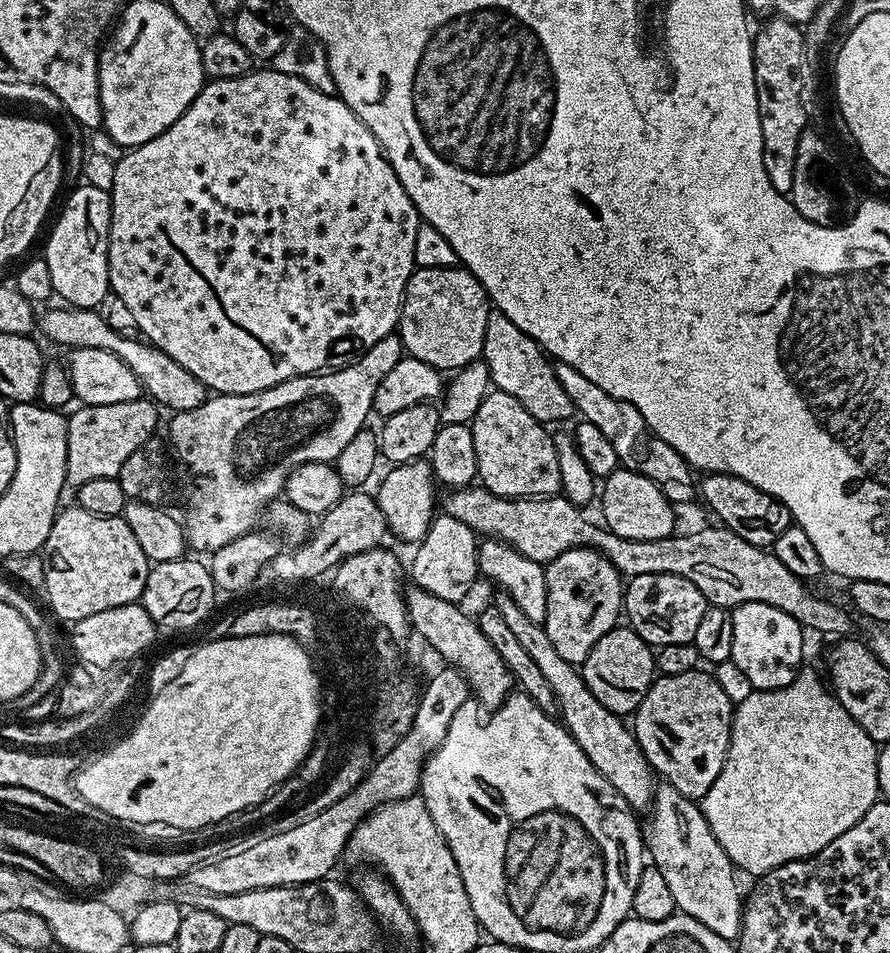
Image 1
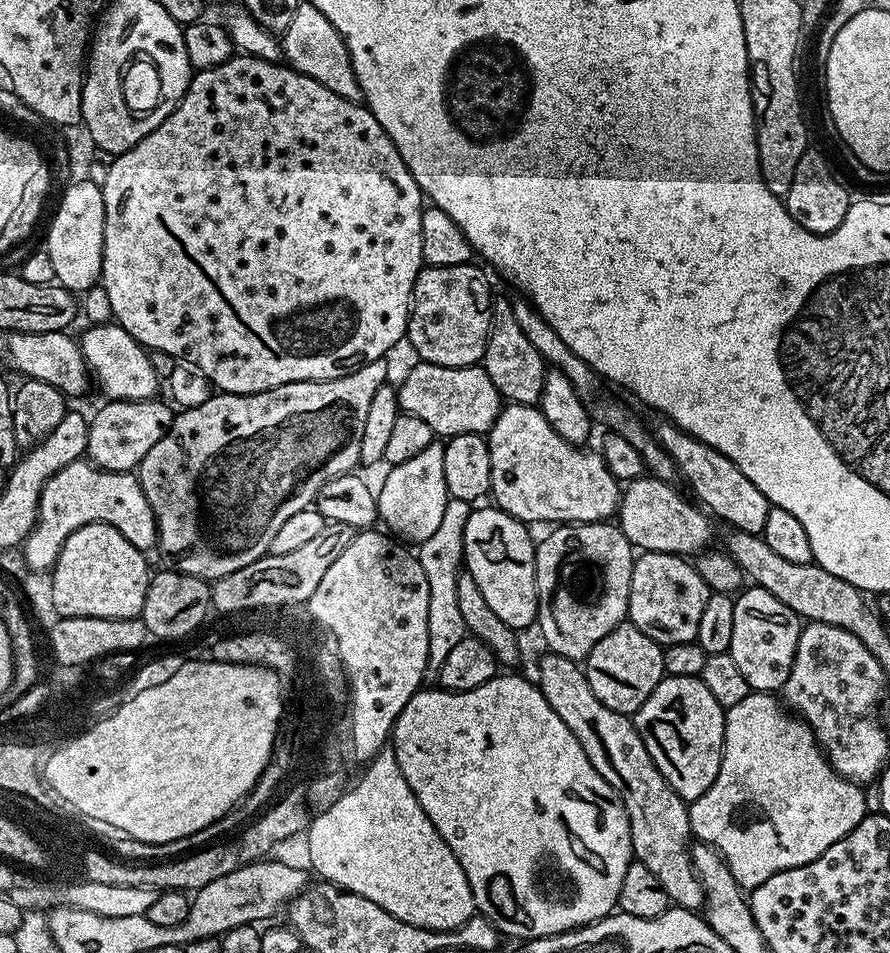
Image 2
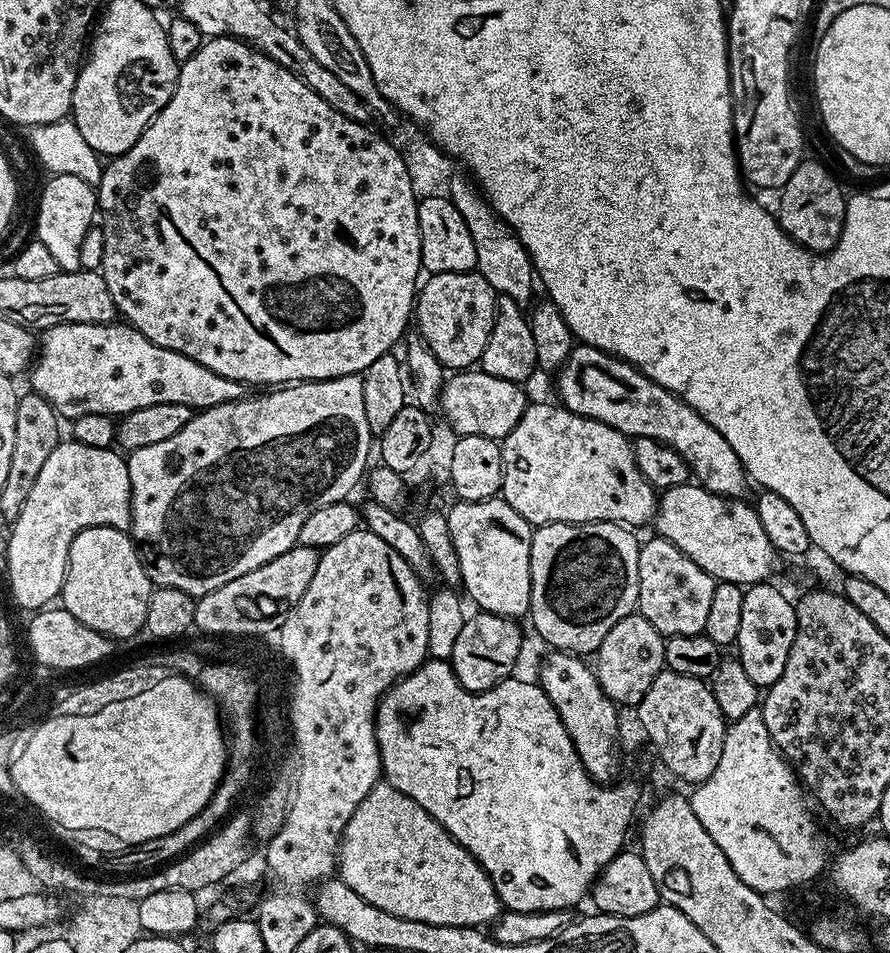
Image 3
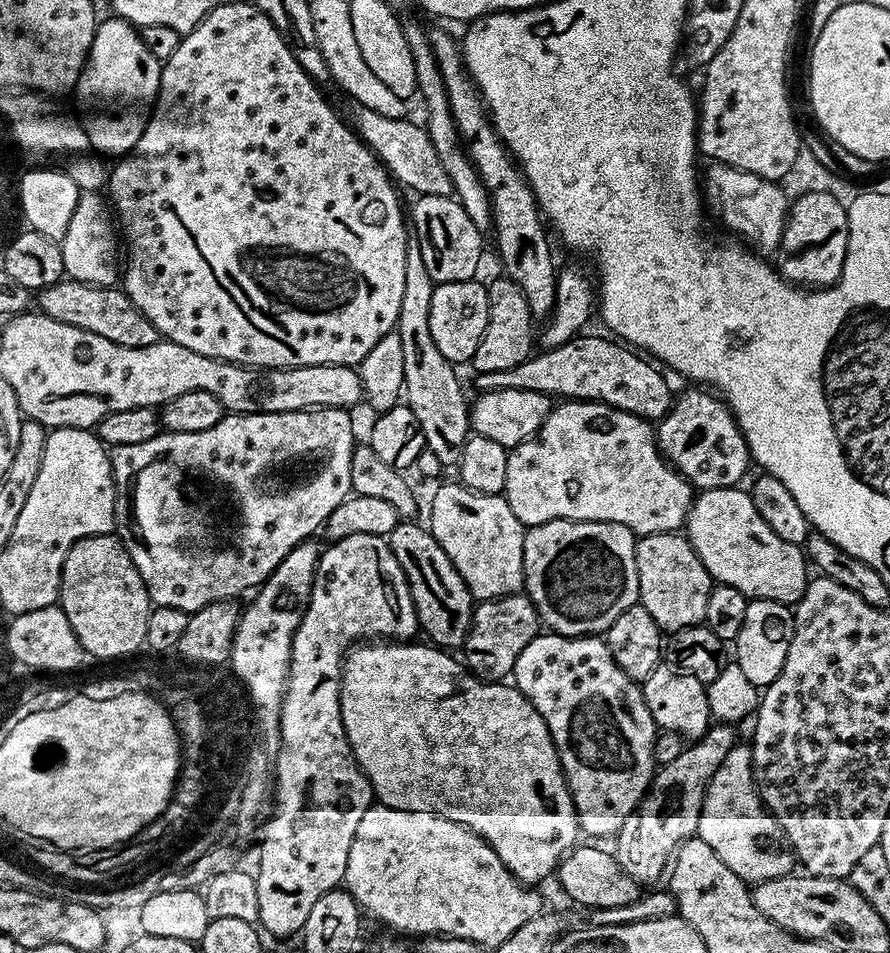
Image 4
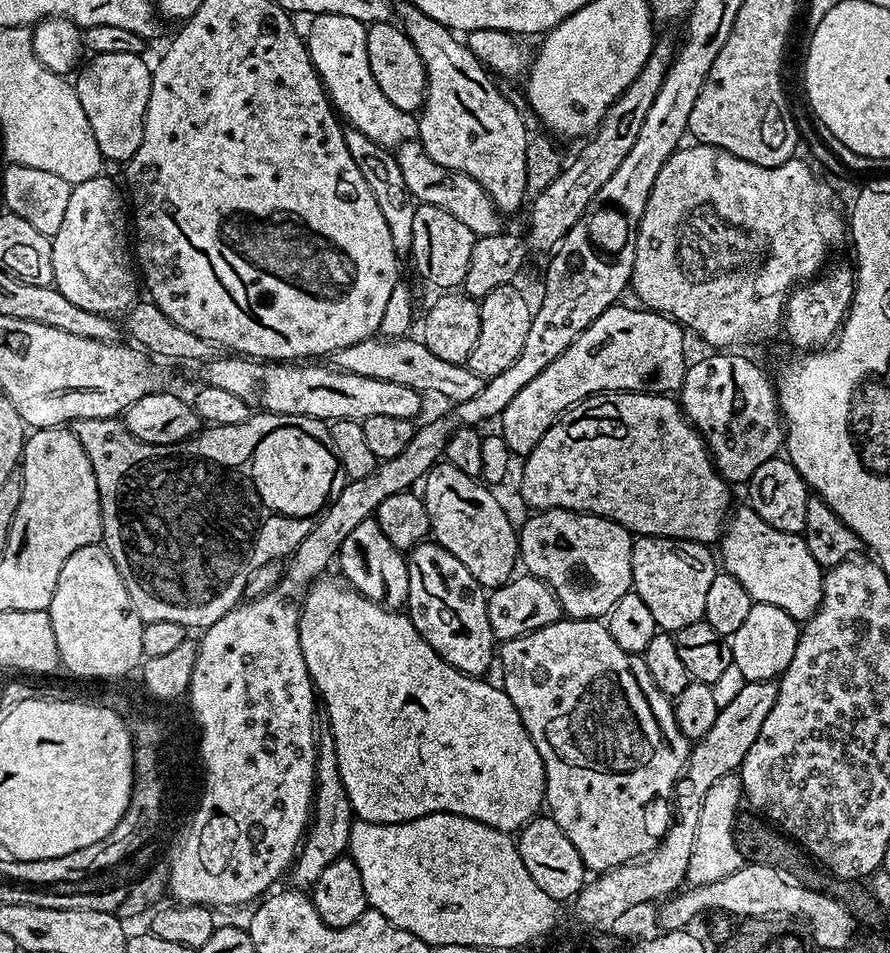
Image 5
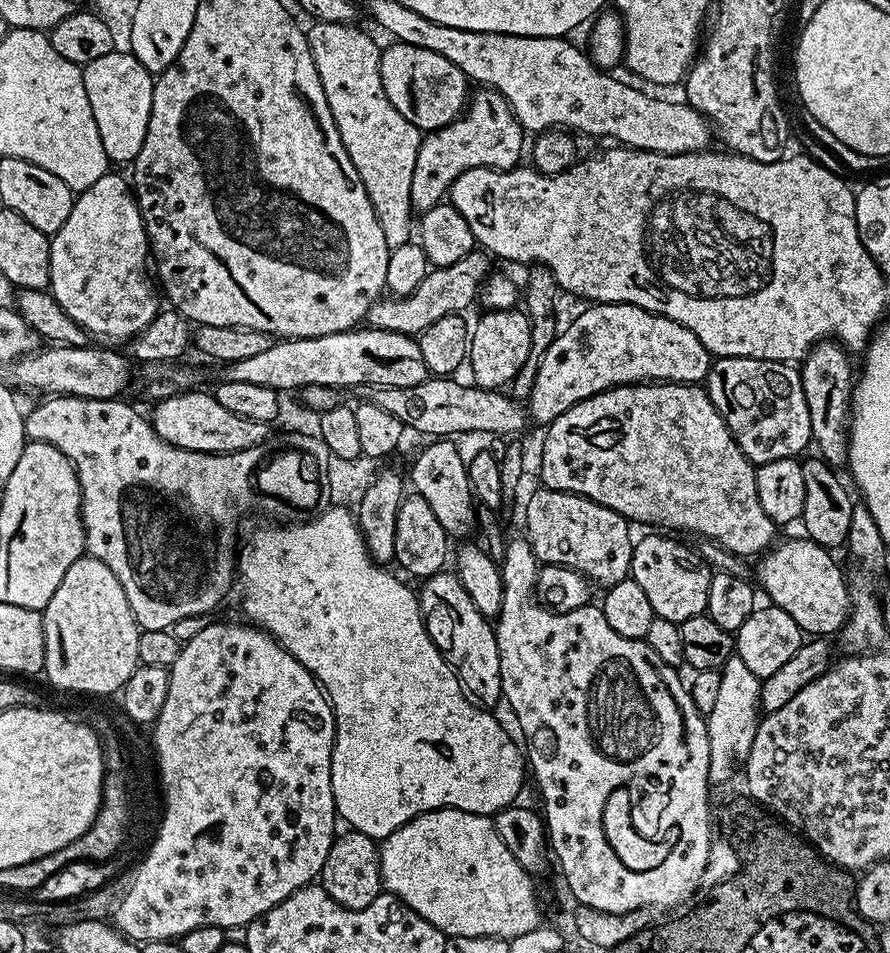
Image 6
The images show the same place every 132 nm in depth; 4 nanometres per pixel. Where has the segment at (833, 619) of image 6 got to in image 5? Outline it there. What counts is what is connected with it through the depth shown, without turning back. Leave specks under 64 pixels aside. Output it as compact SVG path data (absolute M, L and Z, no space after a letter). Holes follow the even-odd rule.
M751 506L743 507L729 515L718 541L718 560L723 571L738 578L755 603L778 606L778 610L786 610L798 622L809 620L822 602L825 569L814 562L814 554L810 554L803 535L774 530L770 522L758 518Z

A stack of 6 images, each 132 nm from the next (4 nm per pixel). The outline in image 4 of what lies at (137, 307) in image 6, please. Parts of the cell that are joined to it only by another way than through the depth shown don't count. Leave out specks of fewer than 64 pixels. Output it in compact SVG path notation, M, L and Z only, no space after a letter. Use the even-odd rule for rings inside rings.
M100 192L80 195L78 206L74 206L74 214L70 218L70 226L66 226L66 234L63 240L59 241L59 246L67 279L86 282L99 288L111 288L118 280L118 232L114 227L114 216L109 205L100 204L100 198Z

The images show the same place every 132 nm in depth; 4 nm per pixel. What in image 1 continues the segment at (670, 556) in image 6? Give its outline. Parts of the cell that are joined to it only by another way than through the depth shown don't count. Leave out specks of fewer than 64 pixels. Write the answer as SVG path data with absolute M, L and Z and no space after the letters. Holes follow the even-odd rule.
M642 574L631 577L622 592L622 612L625 617L628 615L627 623L647 644L653 646L691 642L694 638L694 630L698 630L698 622L702 622L702 614L708 607L710 605L707 598L694 586L693 582L688 582L686 578L676 577L674 574Z

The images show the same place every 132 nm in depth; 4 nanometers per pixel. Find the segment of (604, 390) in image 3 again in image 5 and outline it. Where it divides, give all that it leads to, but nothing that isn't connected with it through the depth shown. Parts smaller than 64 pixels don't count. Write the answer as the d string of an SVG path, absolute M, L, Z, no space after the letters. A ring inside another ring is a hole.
M373 338L363 340L354 346L346 346L332 353L331 367L340 368L350 374L362 374L366 378L378 378L386 382L398 382L402 386L410 386L415 392L427 394L437 392L451 402L459 402L474 398L484 388L485 377L474 374L467 364L455 364L438 358L424 345L423 339L416 338L385 339Z

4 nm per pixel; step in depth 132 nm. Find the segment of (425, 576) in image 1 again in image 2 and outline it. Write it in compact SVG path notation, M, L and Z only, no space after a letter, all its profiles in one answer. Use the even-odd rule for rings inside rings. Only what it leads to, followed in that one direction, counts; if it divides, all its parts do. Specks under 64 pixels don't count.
M449 497L439 527L430 538L419 545L416 552L430 589L427 619L427 637L430 641L427 650L427 669L424 671L424 684L428 686L439 681L439 672L447 655L467 636L467 628L458 609L457 574L462 570L465 528L471 511L469 501Z

